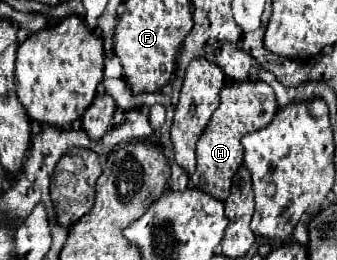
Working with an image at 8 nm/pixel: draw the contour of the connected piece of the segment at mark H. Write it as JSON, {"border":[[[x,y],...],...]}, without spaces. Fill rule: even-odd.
{"border":[[[243,80],[243,82],[227,82],[221,90],[221,104],[211,116],[207,128],[203,130],[199,144],[197,144],[197,170],[191,176],[193,186],[205,190],[207,194],[225,200],[227,192],[231,190],[233,176],[237,168],[243,164],[243,146],[241,138],[255,130],[265,128],[275,112],[277,112],[275,92],[267,82],[261,80]]]}

